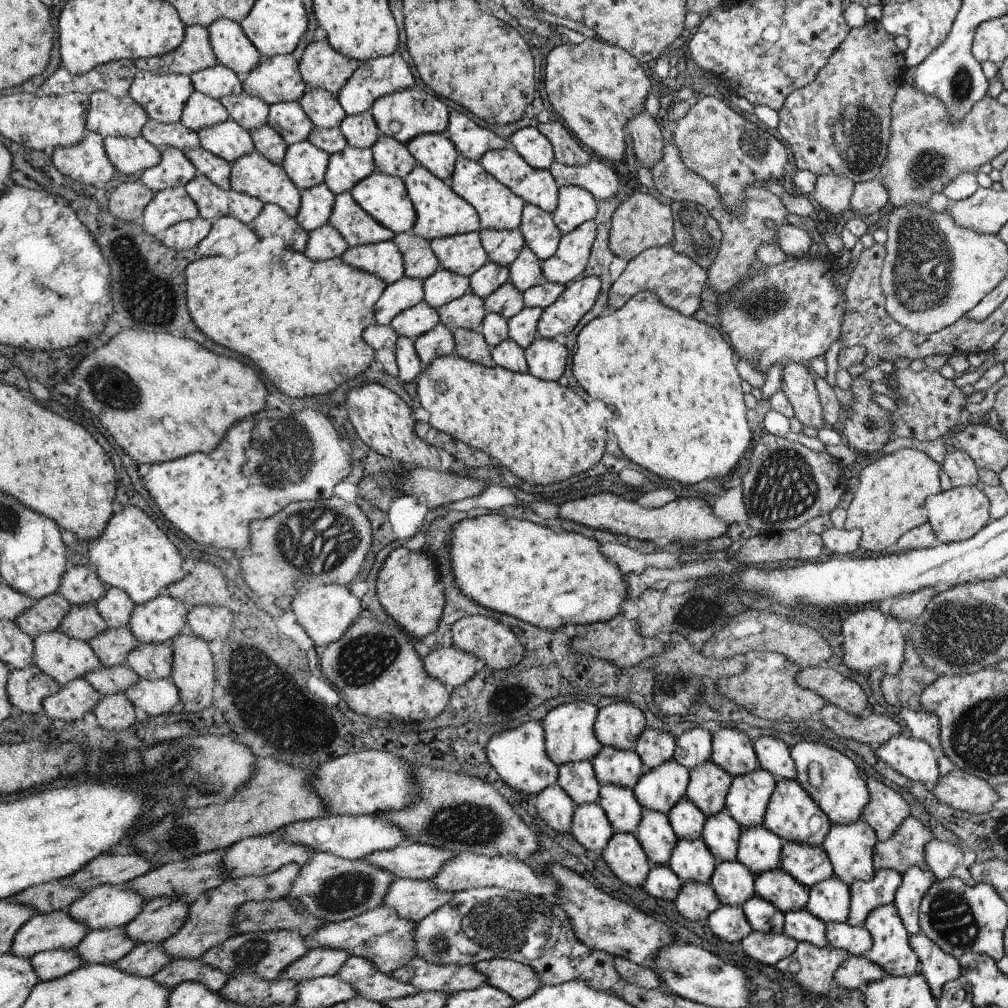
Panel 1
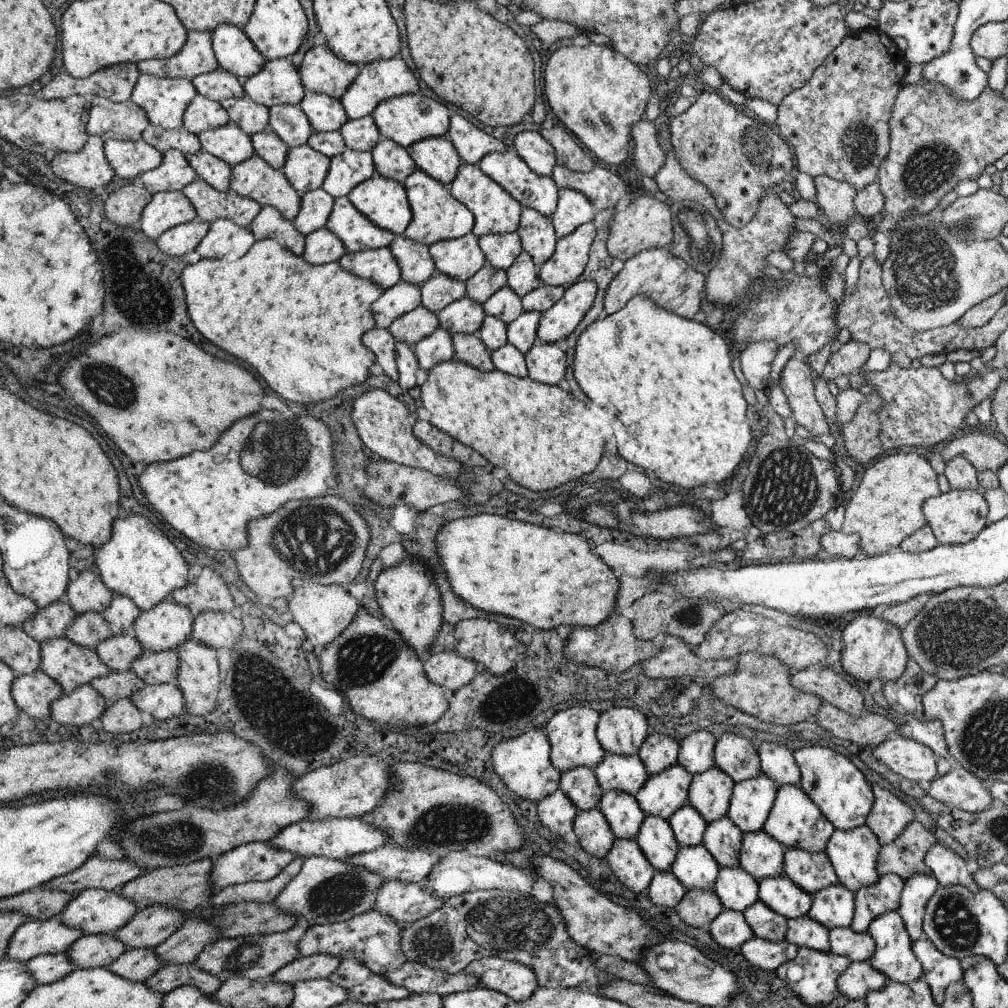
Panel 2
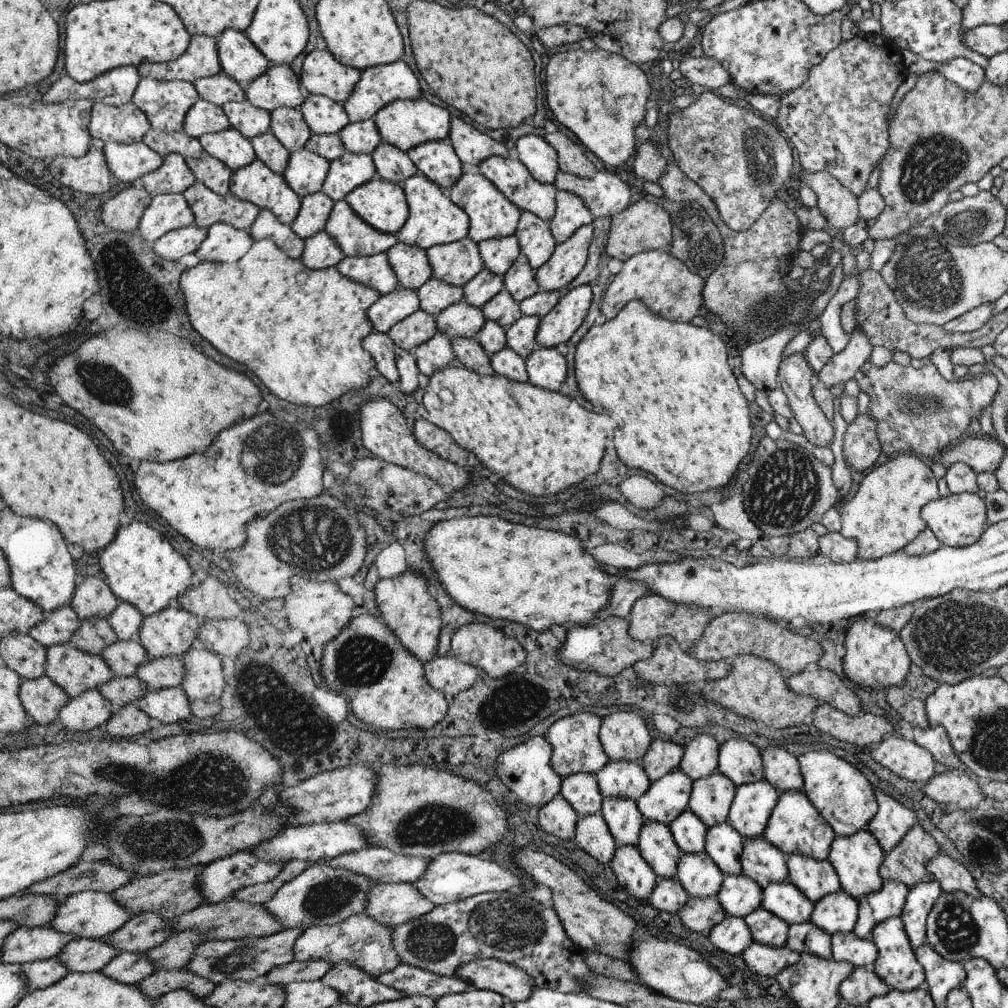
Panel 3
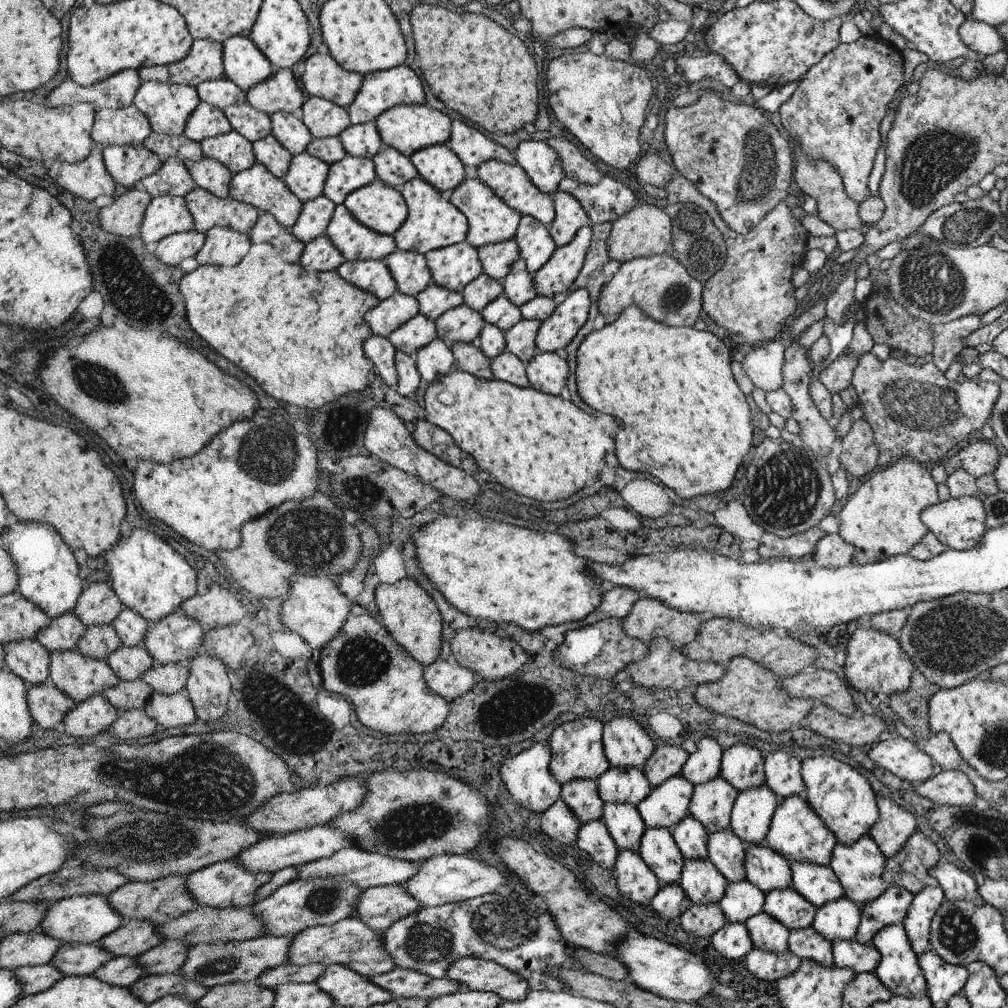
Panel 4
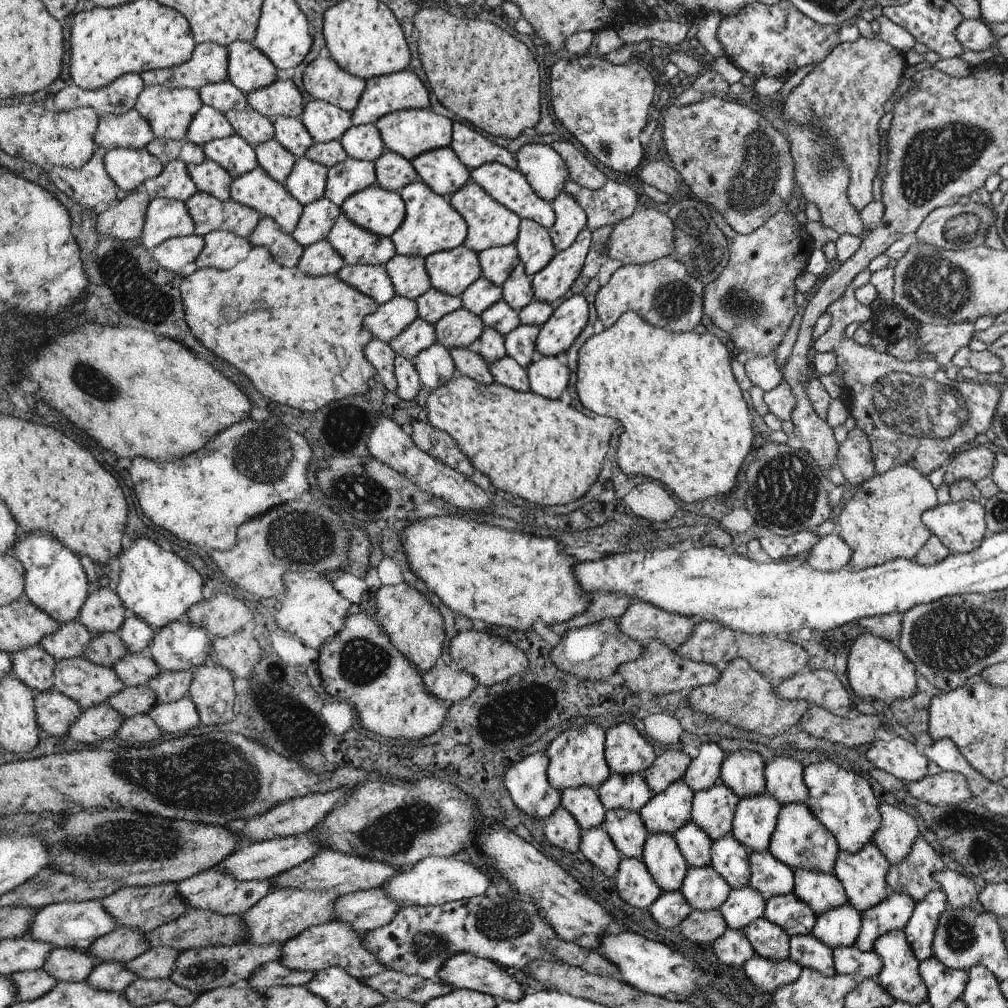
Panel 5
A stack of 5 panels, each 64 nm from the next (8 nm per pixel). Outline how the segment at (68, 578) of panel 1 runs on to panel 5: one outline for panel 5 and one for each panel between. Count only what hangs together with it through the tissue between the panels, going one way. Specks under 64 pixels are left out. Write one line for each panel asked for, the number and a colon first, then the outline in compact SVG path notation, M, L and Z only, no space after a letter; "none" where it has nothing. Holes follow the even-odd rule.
2: M79 568L75 572L75 578L69 580L67 588L63 590L63 600L71 606L75 614L87 612L87 610L101 614L101 610L111 600L111 590L107 590L107 586L103 584L97 572Z
3: M85 576L81 584L75 586L71 594L69 608L75 612L79 622L91 620L95 616L103 618L115 608L115 594L107 588L107 582L99 576Z
4: M93 576L87 590L79 596L73 614L87 626L109 626L119 612L123 602L117 598L115 590L107 584L103 576Z
5: M95 586L93 594L81 606L77 622L83 624L91 634L117 632L123 624L127 610L115 590Z

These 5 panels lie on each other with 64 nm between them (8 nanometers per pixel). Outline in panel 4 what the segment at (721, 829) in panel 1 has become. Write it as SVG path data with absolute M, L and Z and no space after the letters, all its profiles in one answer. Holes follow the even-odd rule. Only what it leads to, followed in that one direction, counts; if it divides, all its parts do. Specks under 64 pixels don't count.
M731 830L709 834L707 858L727 878L727 882L743 882L745 876L745 842Z

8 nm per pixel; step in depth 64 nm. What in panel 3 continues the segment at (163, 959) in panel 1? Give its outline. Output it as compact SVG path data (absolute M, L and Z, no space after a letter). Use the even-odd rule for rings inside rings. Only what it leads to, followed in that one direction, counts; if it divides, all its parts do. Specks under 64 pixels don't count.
M121 952L105 968L101 968L101 972L121 984L137 986L141 980L155 972L155 966L147 954Z

